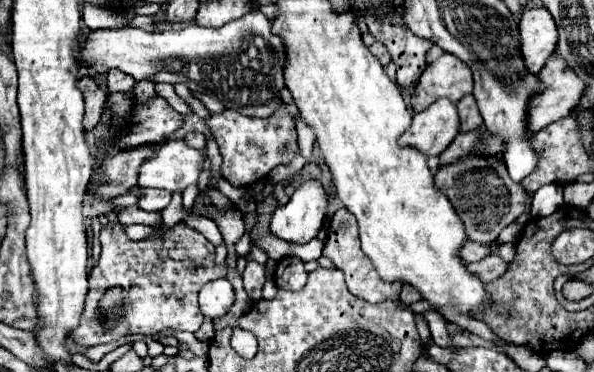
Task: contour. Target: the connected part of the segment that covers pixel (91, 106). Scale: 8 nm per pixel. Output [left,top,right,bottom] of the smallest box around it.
[77,76,107,130]

